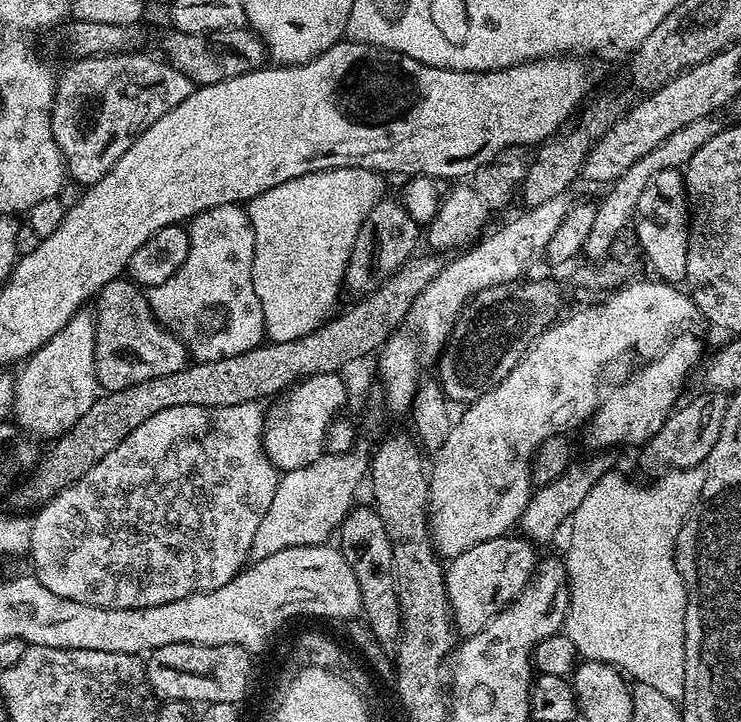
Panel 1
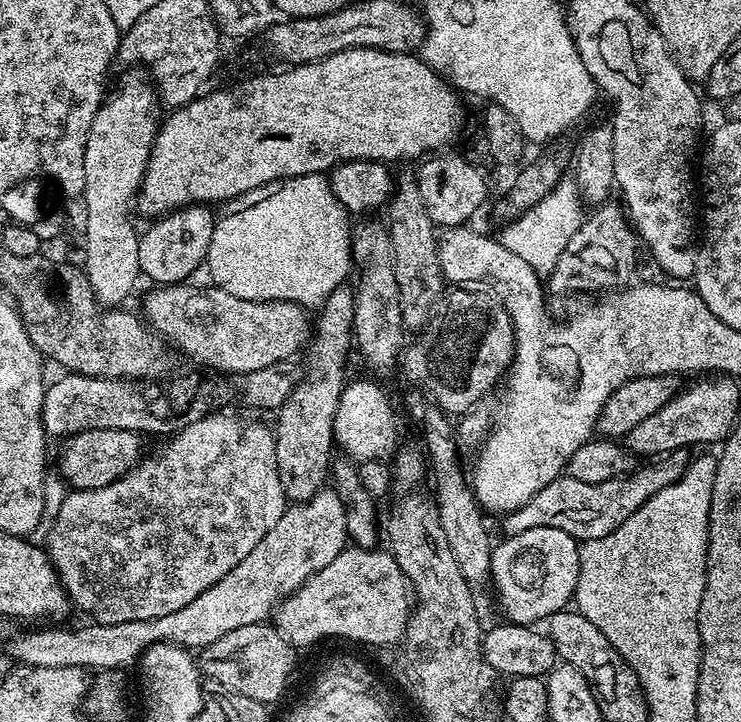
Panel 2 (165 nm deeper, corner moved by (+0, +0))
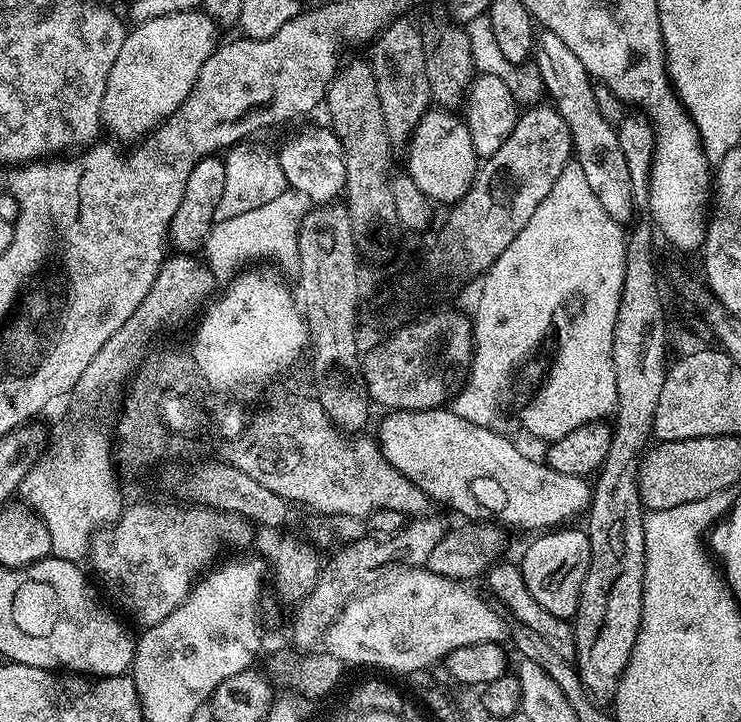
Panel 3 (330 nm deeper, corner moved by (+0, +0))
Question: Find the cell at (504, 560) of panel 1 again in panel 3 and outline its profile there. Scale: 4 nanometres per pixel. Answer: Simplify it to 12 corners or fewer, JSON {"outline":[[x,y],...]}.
{"outline":[[583,527],[537,535],[518,560],[526,590],[571,621],[591,562]]}

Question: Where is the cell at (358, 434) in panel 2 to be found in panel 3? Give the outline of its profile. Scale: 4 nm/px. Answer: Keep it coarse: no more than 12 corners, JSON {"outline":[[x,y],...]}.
{"outline":[[449,407],[389,411],[386,462],[472,522],[539,533],[589,481]]}

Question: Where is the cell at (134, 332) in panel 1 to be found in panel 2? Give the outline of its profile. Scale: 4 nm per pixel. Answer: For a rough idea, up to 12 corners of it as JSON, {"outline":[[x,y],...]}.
{"outline":[[215,286],[153,287],[151,331],[216,374],[283,365],[310,316]]}

